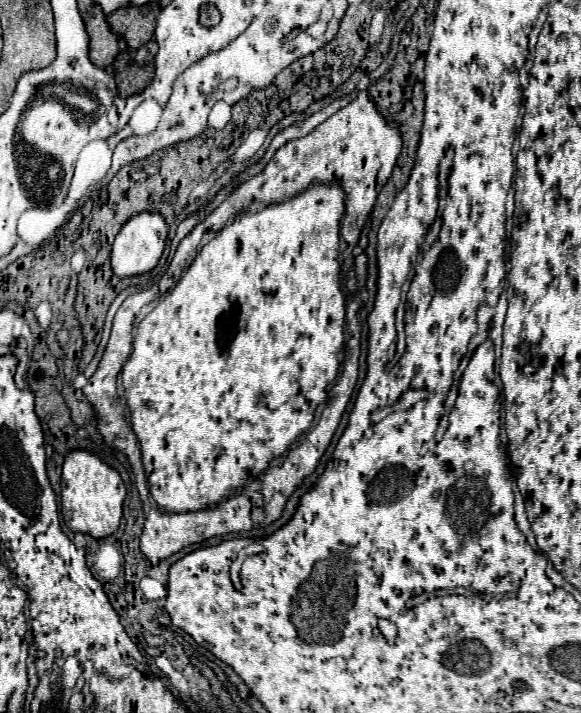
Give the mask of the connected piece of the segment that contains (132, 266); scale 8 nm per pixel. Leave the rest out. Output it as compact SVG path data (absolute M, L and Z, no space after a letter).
M142 212L142 214L132 216L122 226L122 230L116 234L116 240L112 244L112 262L110 262L112 272L120 278L150 272L158 264L158 260L164 252L166 238L168 238L168 226L158 212Z

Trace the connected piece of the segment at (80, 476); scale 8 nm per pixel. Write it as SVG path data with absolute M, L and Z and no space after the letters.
M74 450L64 460L62 472L62 518L64 524L76 534L90 534L92 538L106 538L114 534L122 518L122 502L126 498L126 486L116 470L104 464L96 454L86 450Z

